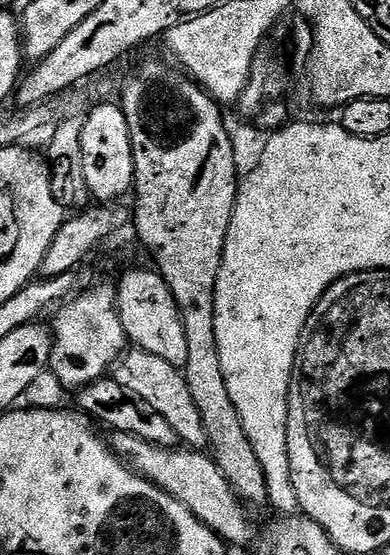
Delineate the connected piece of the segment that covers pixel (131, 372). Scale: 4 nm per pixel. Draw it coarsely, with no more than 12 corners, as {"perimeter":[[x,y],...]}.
{"perimeter":[[128,349],[110,375],[174,425],[181,444],[208,435],[181,368]]}

